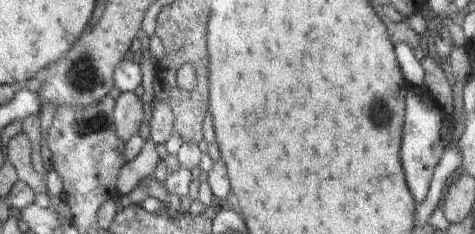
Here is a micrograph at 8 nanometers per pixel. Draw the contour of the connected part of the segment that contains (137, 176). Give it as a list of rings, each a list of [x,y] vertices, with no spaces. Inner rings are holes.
[[[146,136],[140,154],[134,160],[124,163],[119,170],[116,186],[120,196],[129,194],[143,178],[150,178],[158,166],[158,160],[155,144]]]

